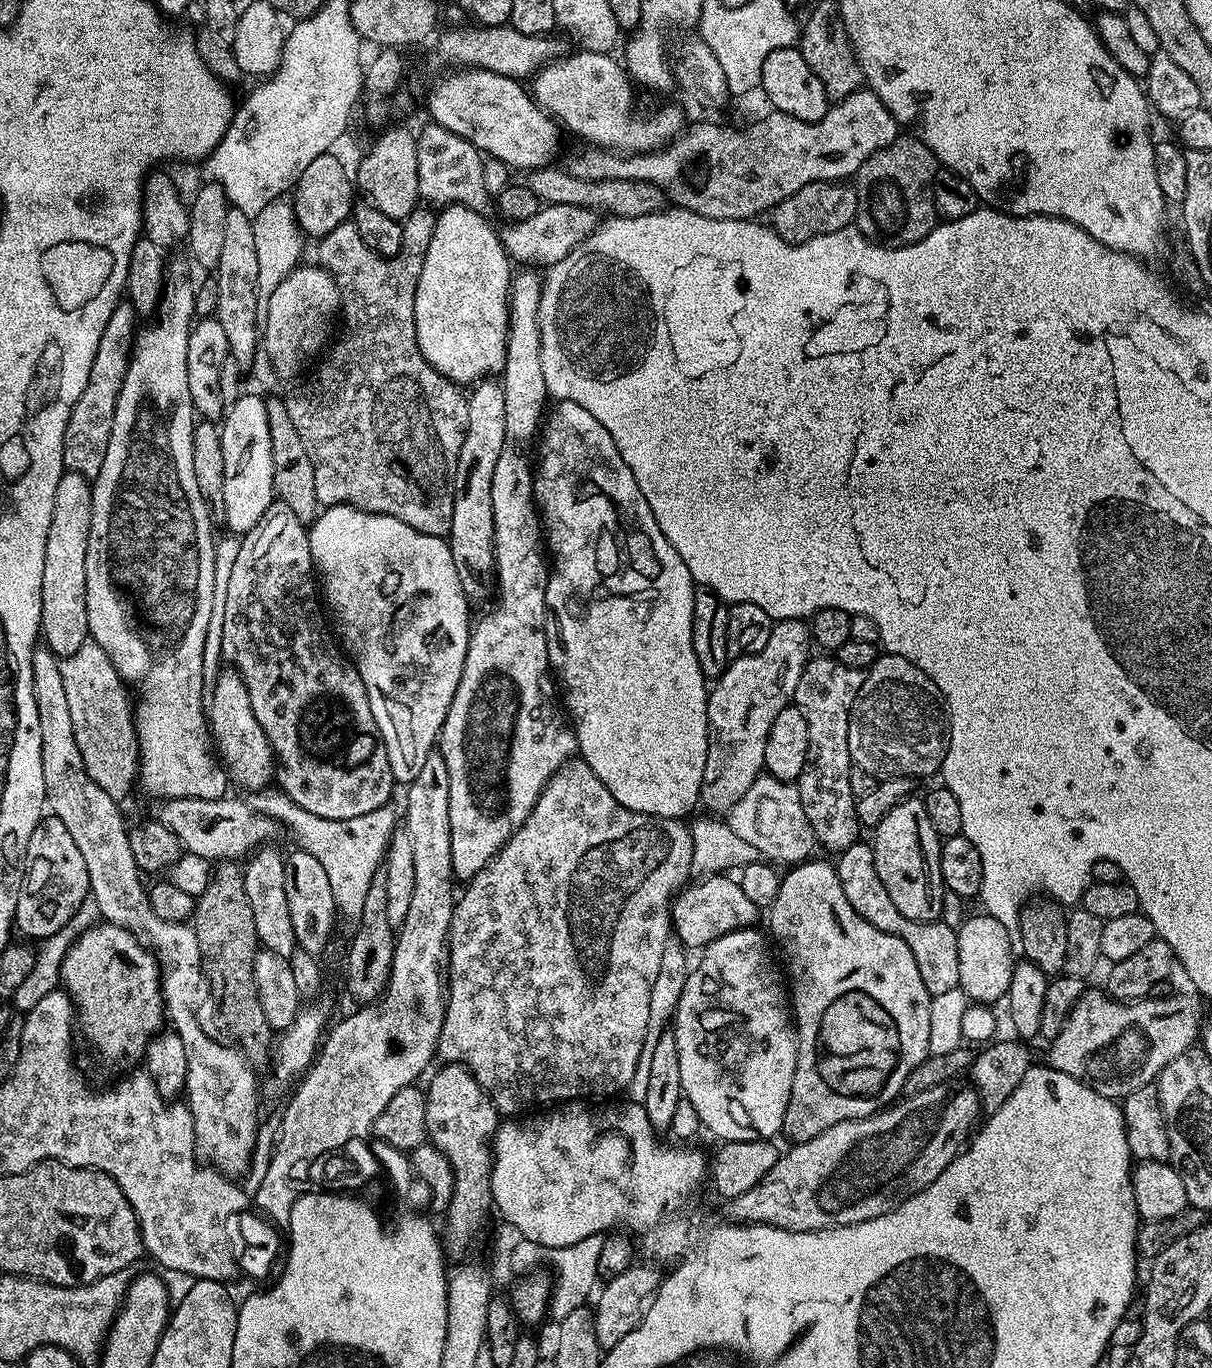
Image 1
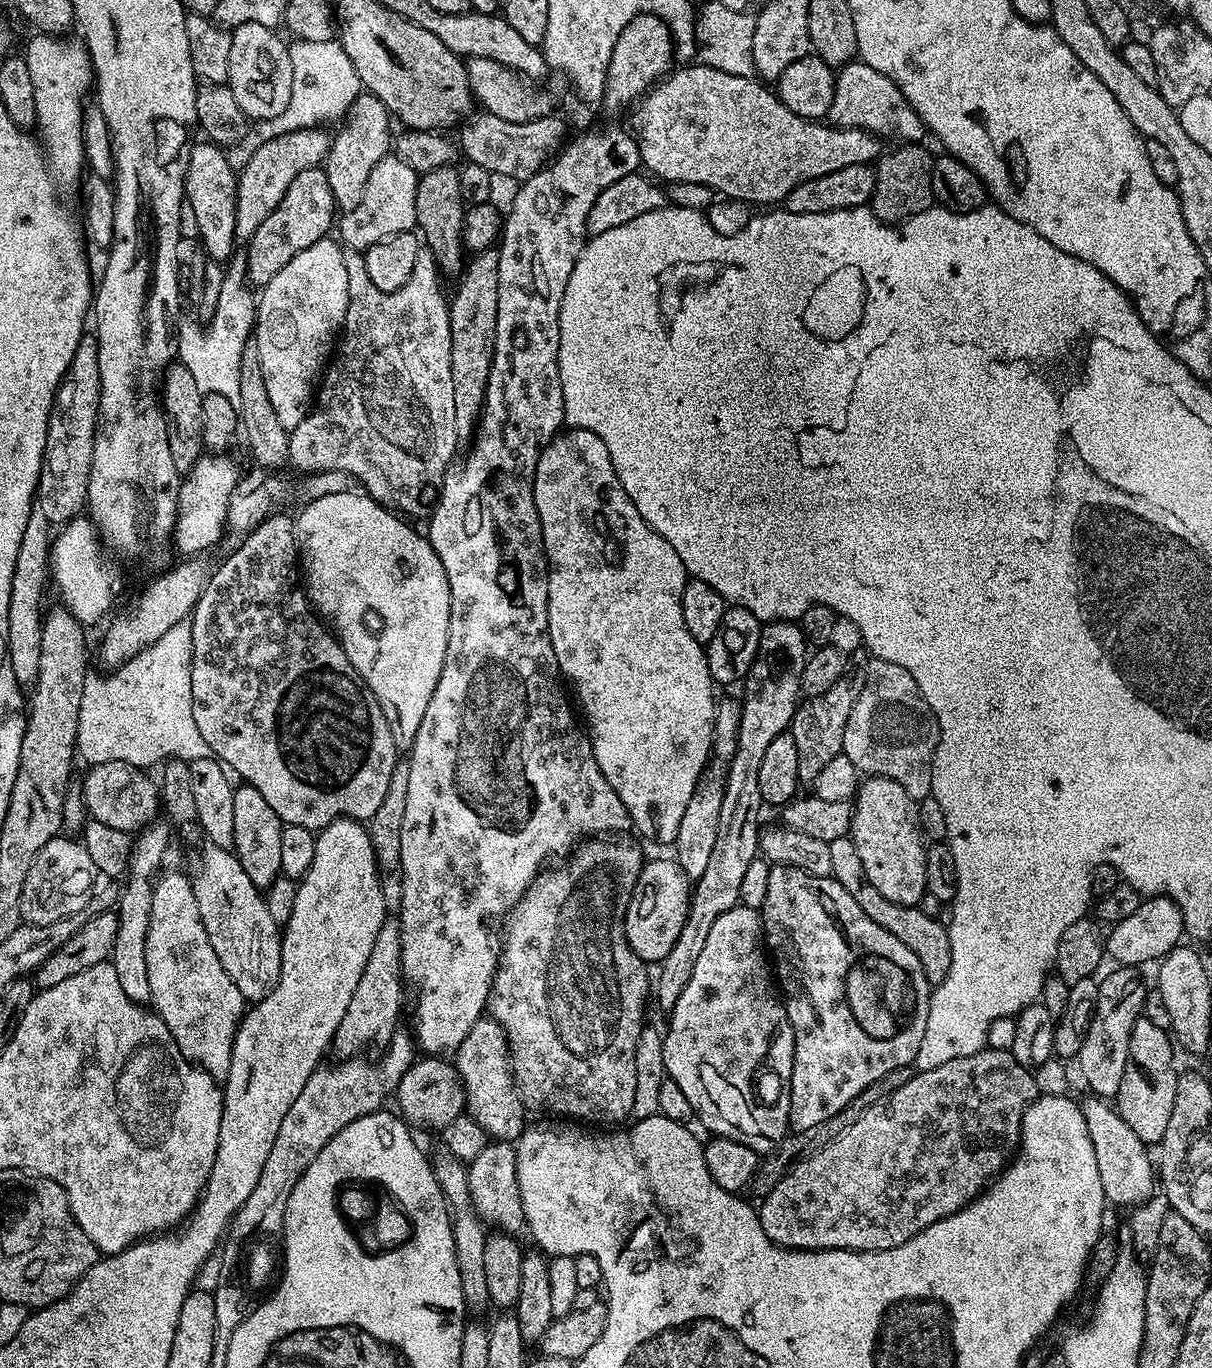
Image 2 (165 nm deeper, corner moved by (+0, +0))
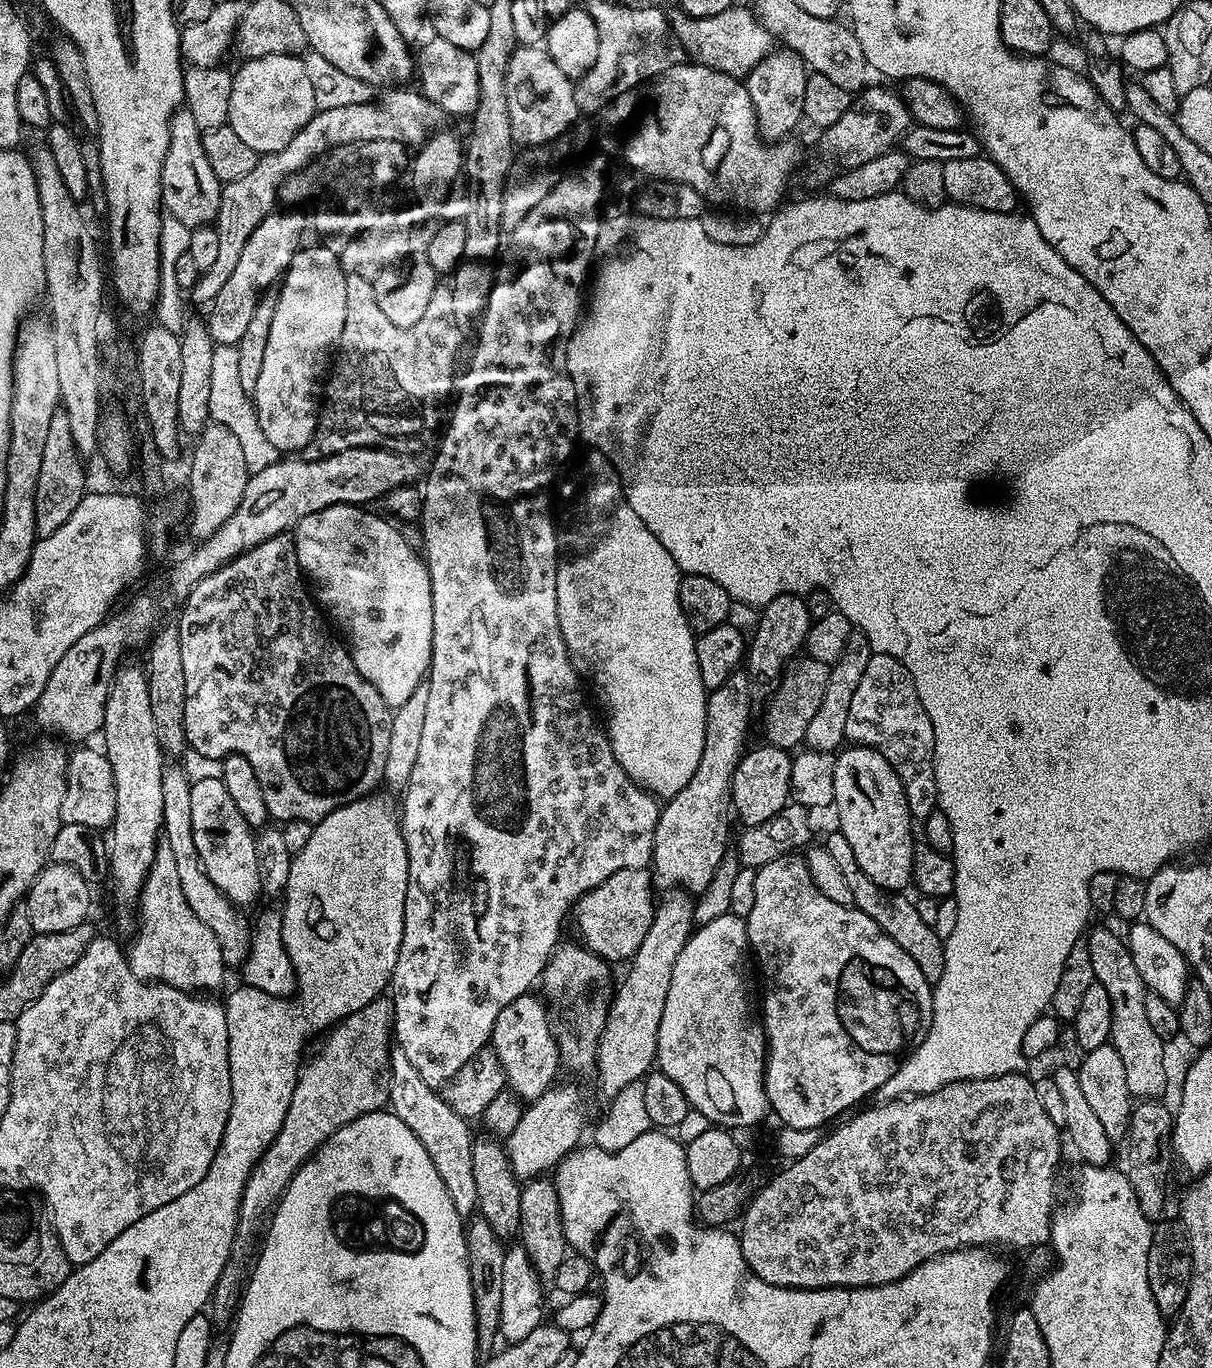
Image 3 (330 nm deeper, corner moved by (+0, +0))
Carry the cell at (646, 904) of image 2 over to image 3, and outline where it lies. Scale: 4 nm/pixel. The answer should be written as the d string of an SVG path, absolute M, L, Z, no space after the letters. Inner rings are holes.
M631 868L610 874L610 878L602 881L597 888L591 888L585 896L581 896L575 905L574 916L576 912L579 939L588 951L603 956L609 962L631 961L646 938L646 930L650 930L650 922L656 917L658 904L655 899L652 901L652 888L653 877L645 869Z

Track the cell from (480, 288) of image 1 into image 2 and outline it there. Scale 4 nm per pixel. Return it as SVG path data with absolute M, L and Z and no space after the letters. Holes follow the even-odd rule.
M455 167L430 170L420 176L418 198L416 199L416 222L422 233L423 243L434 254L441 273L456 272L456 274L460 274L466 267L465 211L466 205L460 189L460 173Z

